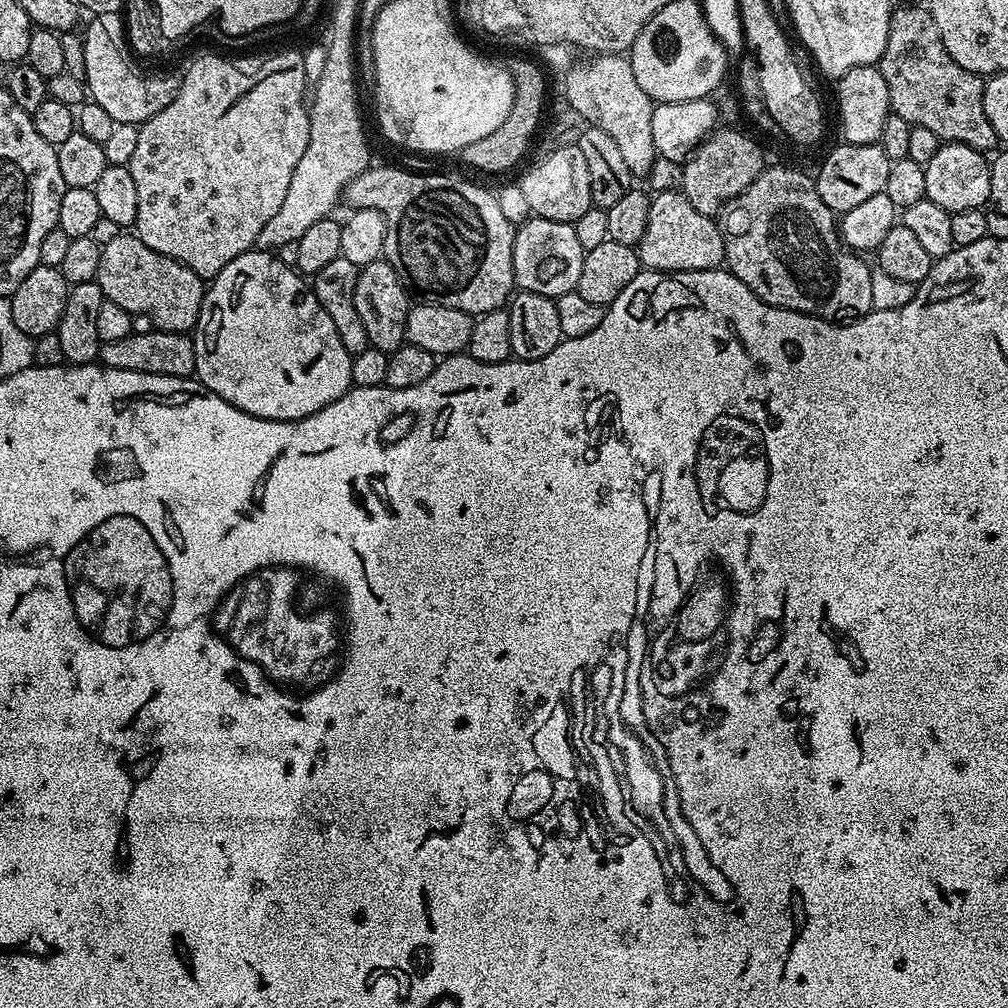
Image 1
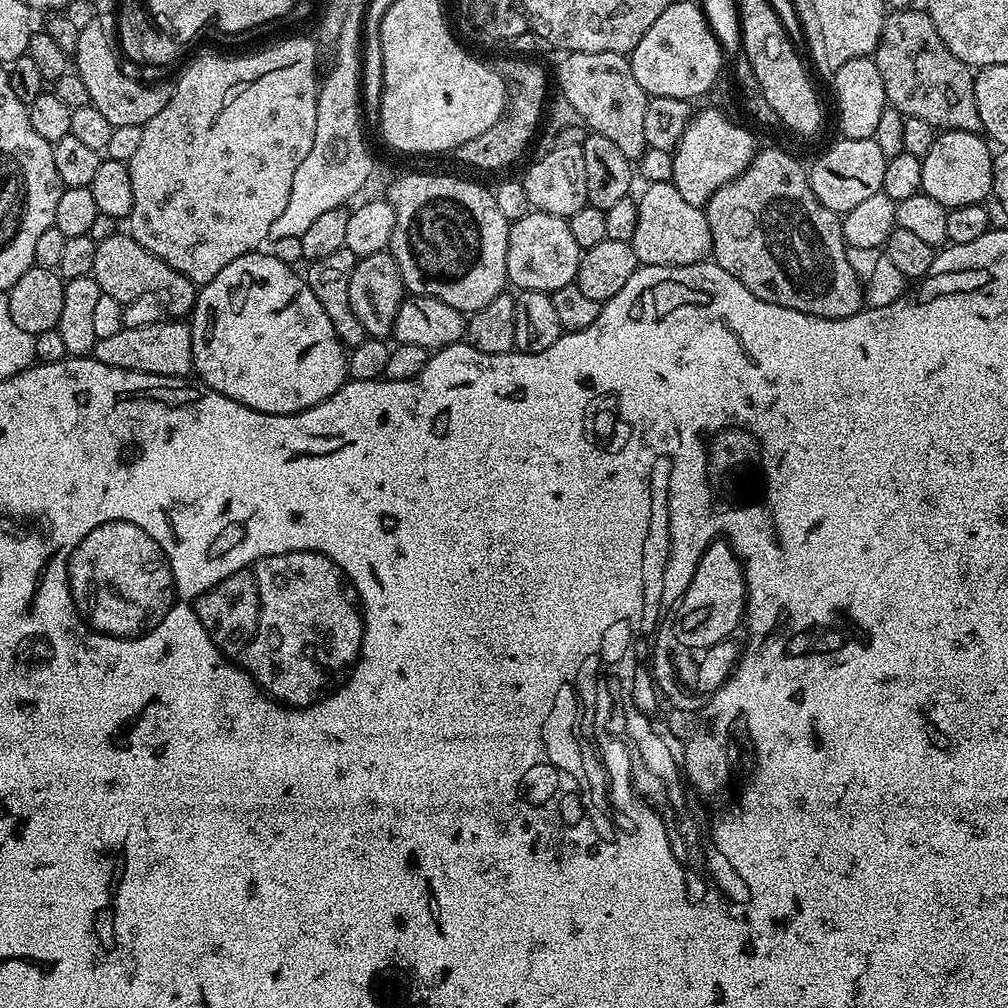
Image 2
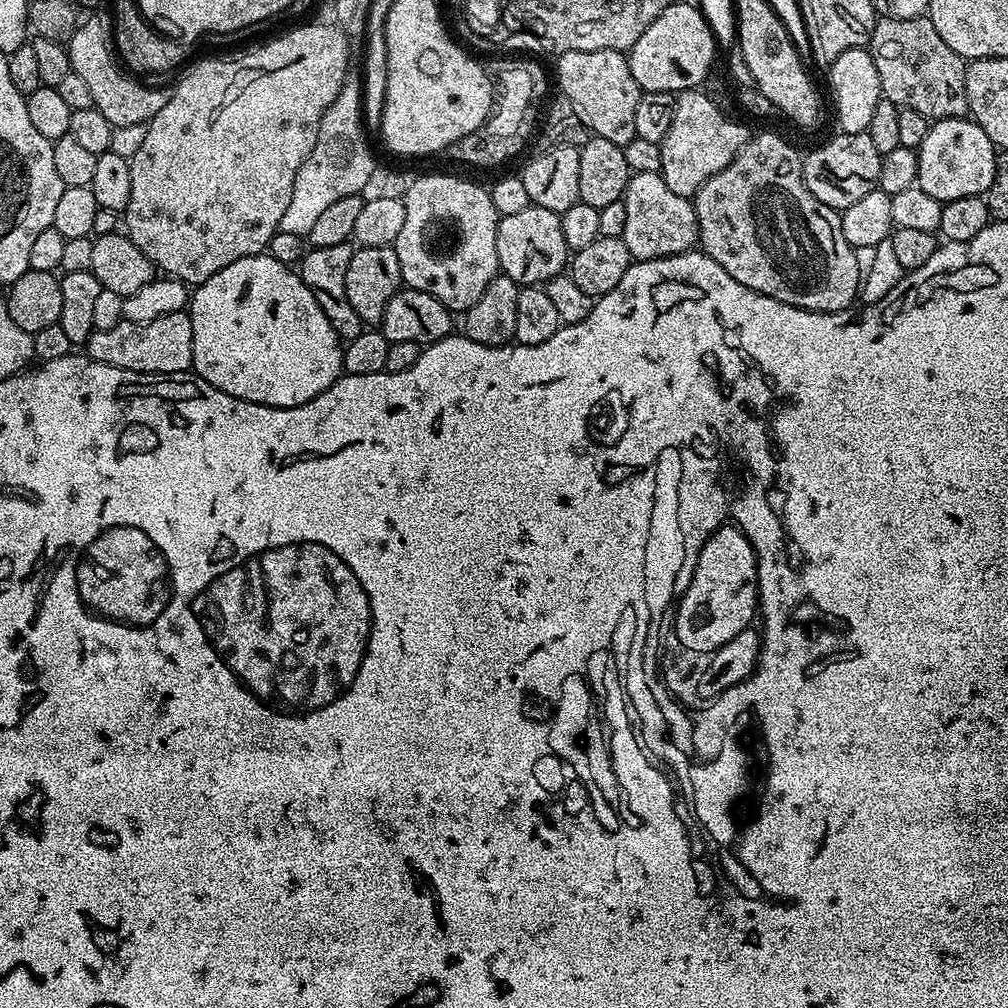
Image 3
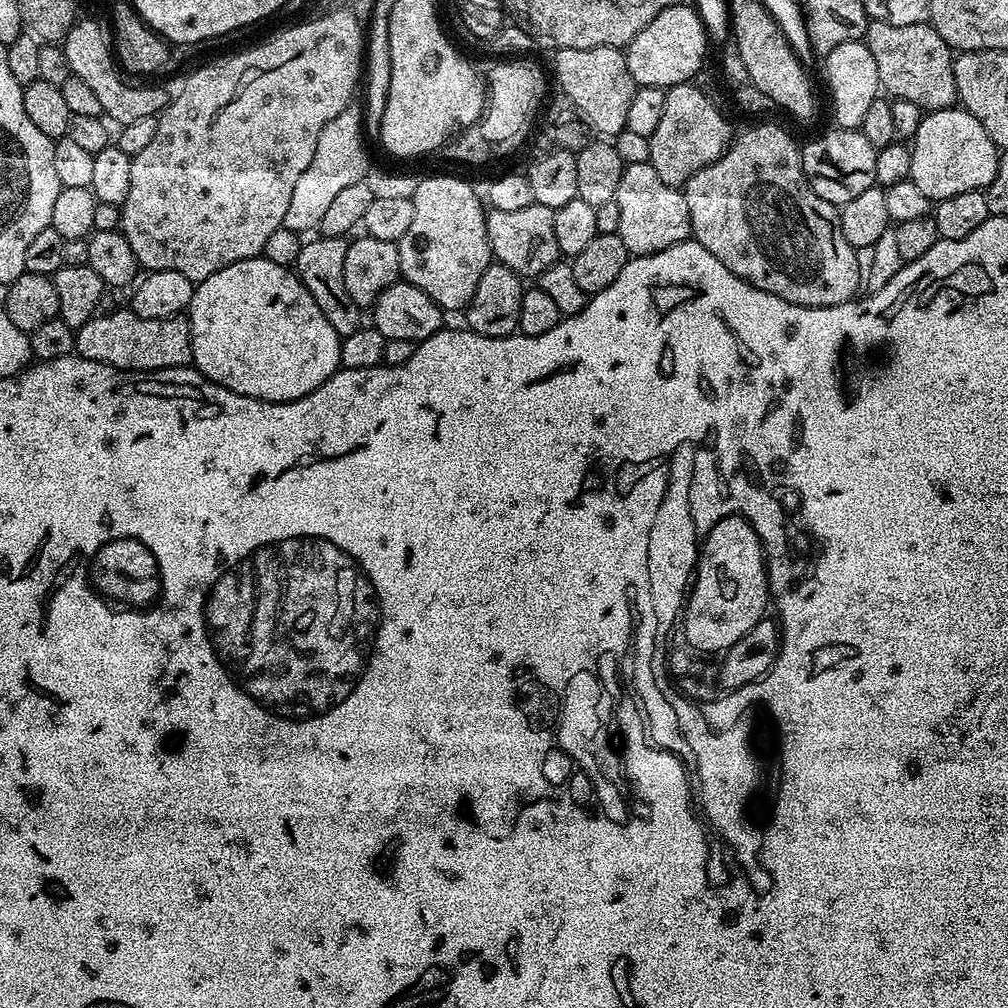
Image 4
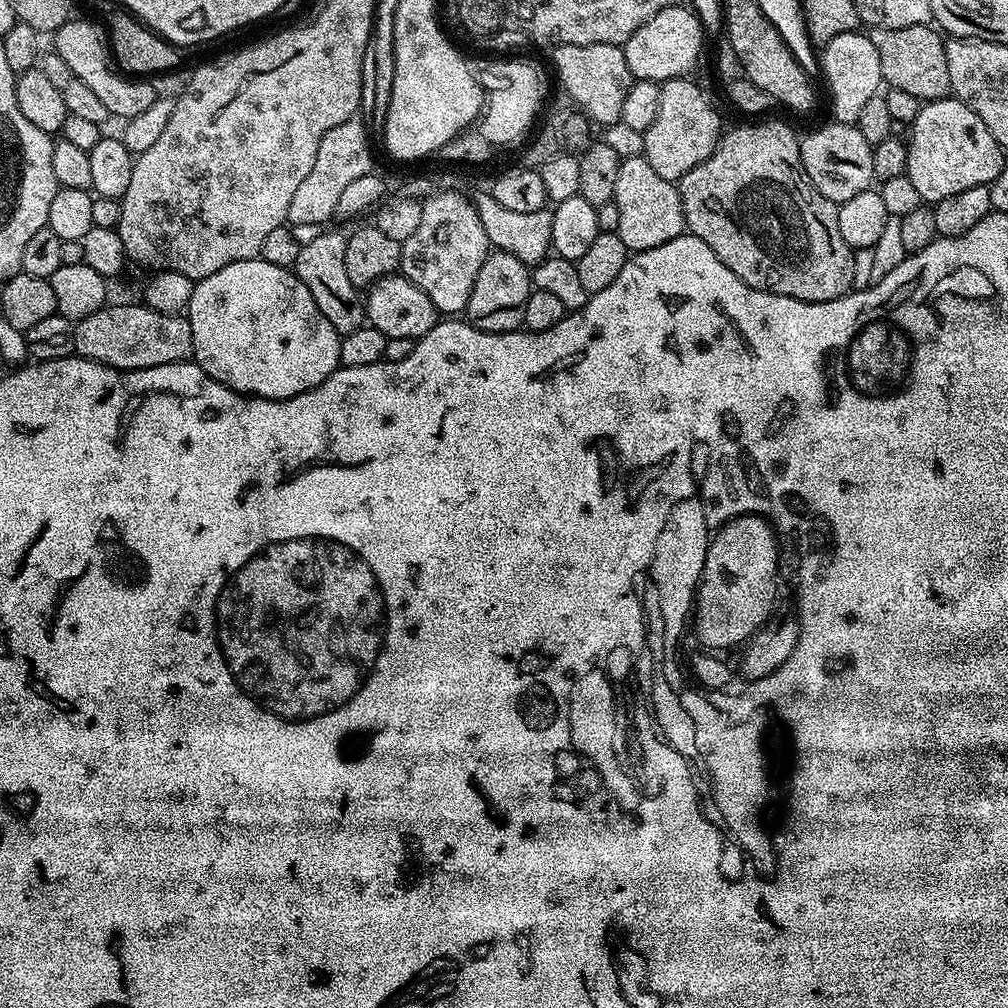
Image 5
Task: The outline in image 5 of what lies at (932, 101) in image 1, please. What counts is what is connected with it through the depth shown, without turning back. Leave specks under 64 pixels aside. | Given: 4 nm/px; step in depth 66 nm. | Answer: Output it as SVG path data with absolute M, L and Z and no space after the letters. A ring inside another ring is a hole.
M919 24L901 28L872 28L874 50L882 62L884 84L888 88L906 90L922 102L945 99L951 93L950 73L946 70L945 37L935 27Z

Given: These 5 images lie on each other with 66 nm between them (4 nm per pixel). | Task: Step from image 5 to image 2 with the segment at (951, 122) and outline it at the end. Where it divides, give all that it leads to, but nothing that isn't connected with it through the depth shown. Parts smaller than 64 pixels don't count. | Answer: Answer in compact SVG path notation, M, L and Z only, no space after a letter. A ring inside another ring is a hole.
M941 131L930 146L930 154L920 161L923 192L946 209L984 204L992 193L993 155L989 141L980 132Z

